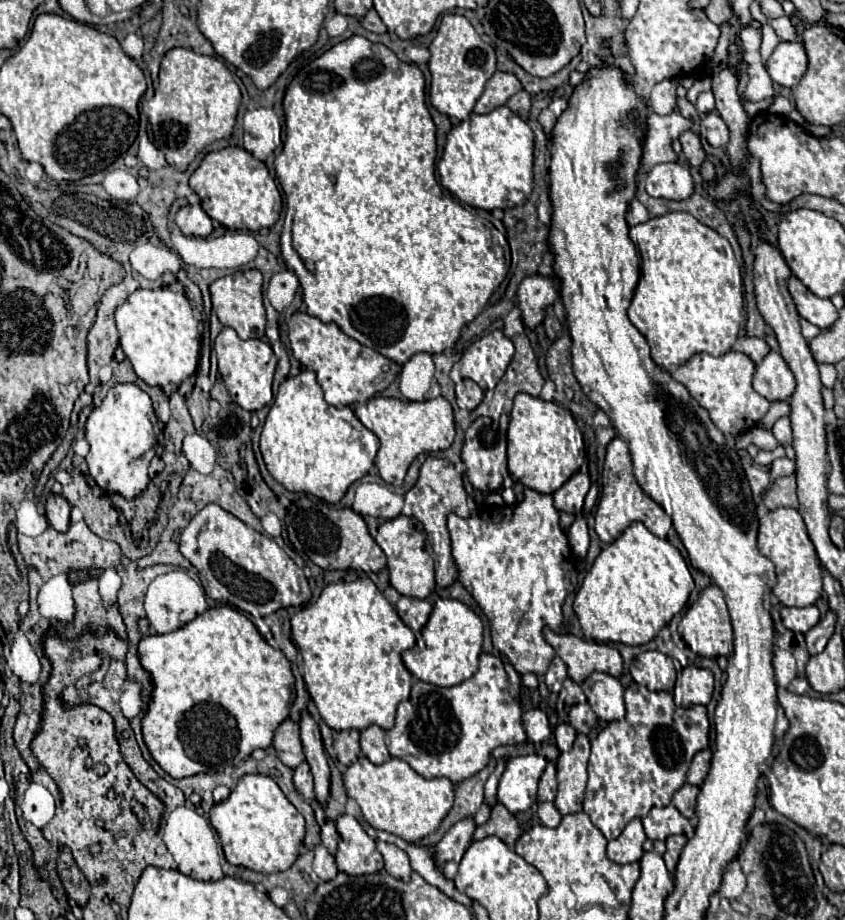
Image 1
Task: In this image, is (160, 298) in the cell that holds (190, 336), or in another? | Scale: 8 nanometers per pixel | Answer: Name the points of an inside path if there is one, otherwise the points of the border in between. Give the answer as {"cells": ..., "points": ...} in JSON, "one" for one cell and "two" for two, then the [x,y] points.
{"cells":"one","points":[[177,315]]}

